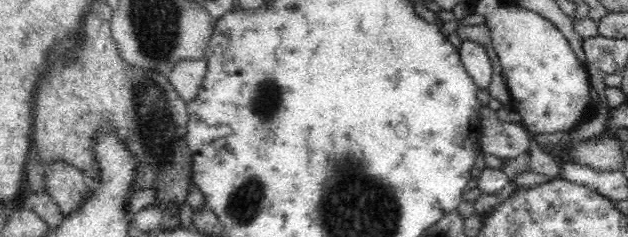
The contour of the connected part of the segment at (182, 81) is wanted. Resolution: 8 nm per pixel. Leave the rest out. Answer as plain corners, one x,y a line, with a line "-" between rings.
205,57
201,60
182,60
173,67
168,81
185,104
197,98
207,72
207,63

